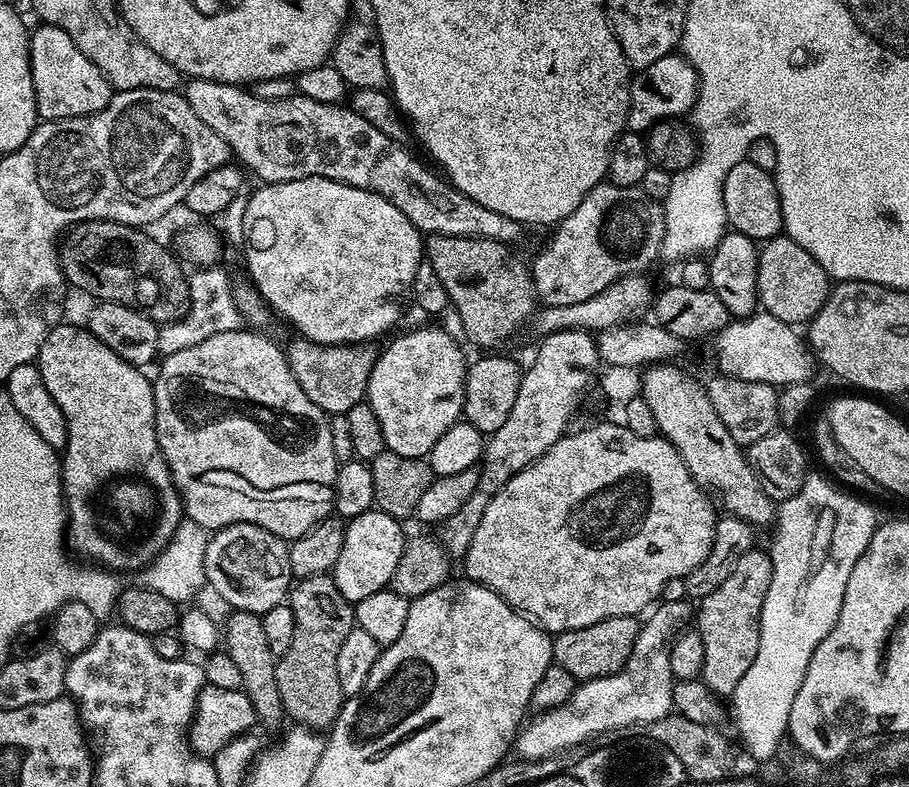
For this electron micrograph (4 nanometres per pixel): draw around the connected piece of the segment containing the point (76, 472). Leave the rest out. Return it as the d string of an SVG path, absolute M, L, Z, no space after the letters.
M61 322L56 325L55 328L51 328L49 332L46 334L46 342L42 342L42 350L37 354L35 361L35 365L40 369L40 373L42 374L42 382L46 382L46 390L50 390L50 395L54 398L54 402L58 402L58 406L62 410L62 414L66 418L66 426L68 427L68 444L62 449L62 463L60 466L60 479L64 485L64 511L66 513L66 540L69 545L72 544L77 548L78 551L81 552L82 555L85 556L88 560L93 560L93 565L99 566L104 570L111 570L116 574L125 574L124 572L132 572L137 568L137 570L143 570L148 567L149 564L152 563L153 560L156 559L157 556L160 555L161 552L164 551L166 545L172 540L172 536L176 532L176 528L180 525L180 521L182 519L182 505L180 502L180 492L176 489L176 483L172 481L172 475L170 474L170 470L168 469L168 463L166 462L166 458L162 454L162 450L158 446L158 438L156 437L156 403L154 402L154 394L152 393L154 384L151 379L148 380L143 376L144 372L141 371L139 367L131 364L128 361L124 361L122 357L119 356L115 352L114 349L111 349L110 346L106 346L102 341L99 340L98 337L95 336L92 332L88 330L87 327L81 326L79 328L76 324L67 324L67 322Z

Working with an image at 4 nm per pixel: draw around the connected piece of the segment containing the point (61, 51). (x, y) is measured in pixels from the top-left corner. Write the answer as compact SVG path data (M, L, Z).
M41 23L40 28L32 28L28 41L29 66L32 68L32 82L34 102L36 103L36 115L41 121L65 120L66 118L78 118L79 116L93 116L98 110L102 110L110 102L114 89L108 83L108 79L74 46L74 38L66 34L66 30L58 30L58 26Z

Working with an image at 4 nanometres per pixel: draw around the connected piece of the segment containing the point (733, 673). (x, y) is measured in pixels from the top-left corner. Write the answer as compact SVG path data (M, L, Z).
M754 546L726 574L726 582L718 586L716 592L706 594L699 601L700 609L695 609L695 631L702 638L702 670L700 676L705 686L719 698L731 697L732 692L742 682L742 674L750 670L750 662L754 662L754 654L758 654L758 638L760 637L760 615L764 599L773 591L772 586L773 557L759 552Z

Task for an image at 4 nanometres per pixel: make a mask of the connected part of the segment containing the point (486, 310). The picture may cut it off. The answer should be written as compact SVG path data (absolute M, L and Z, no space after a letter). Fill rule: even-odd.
M433 236L427 237L424 245L424 256L438 278L442 278L442 286L446 286L446 294L451 307L456 308L460 320L464 323L464 332L476 344L481 344L481 349L496 350L499 344L504 344L522 324L531 321L538 308L536 287L532 281L532 273L527 263L523 264L512 253L513 249L502 242L483 240L482 238L466 238L465 236Z

